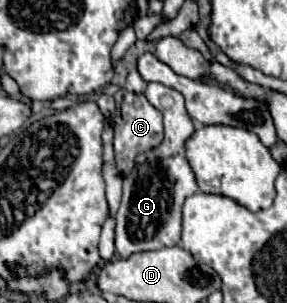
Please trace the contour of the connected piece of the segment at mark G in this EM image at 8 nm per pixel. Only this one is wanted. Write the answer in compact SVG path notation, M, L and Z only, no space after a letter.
M147 83L145 91L147 101L163 113L165 137L161 145L139 153L135 157L135 167L129 175L123 177L123 197L121 207L115 215L115 247L119 257L127 259L135 251L143 249L161 249L171 247L181 241L181 207L183 201L197 193L195 175L185 159L183 143L193 133L193 121L187 115L183 95L161 83Z

